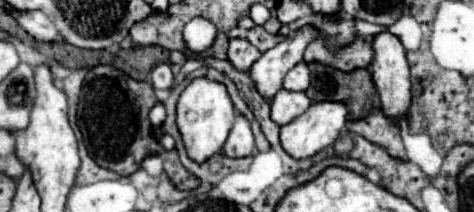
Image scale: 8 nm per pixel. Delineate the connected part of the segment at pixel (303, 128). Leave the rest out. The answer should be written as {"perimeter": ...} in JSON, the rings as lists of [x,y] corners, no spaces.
{"perimeter":[[[317,101],[317,103],[311,103],[311,107],[295,117],[291,123],[283,125],[281,127],[281,145],[287,153],[291,153],[293,157],[311,157],[315,155],[317,151],[325,149],[327,145],[333,145],[335,139],[339,137],[345,121],[347,121],[347,105],[343,101]]]}

